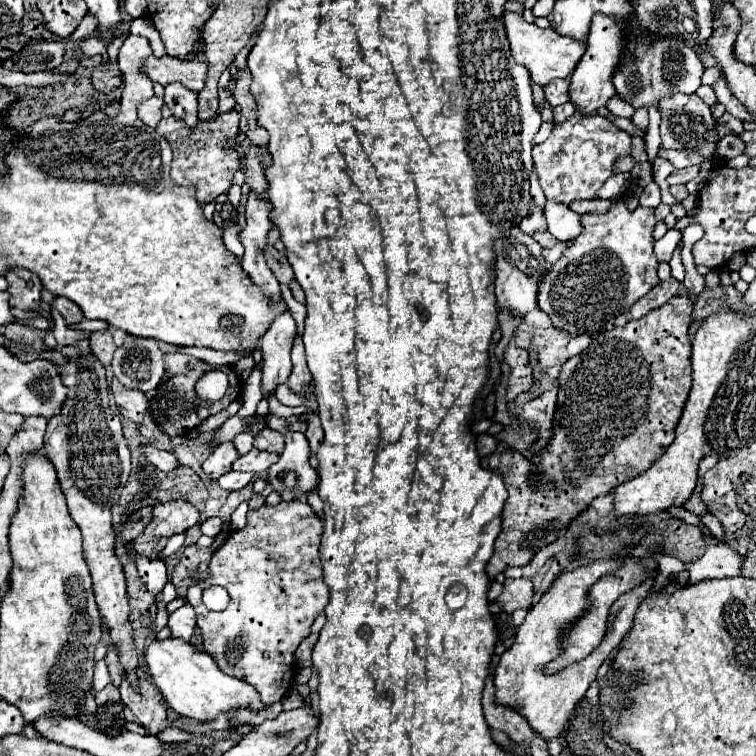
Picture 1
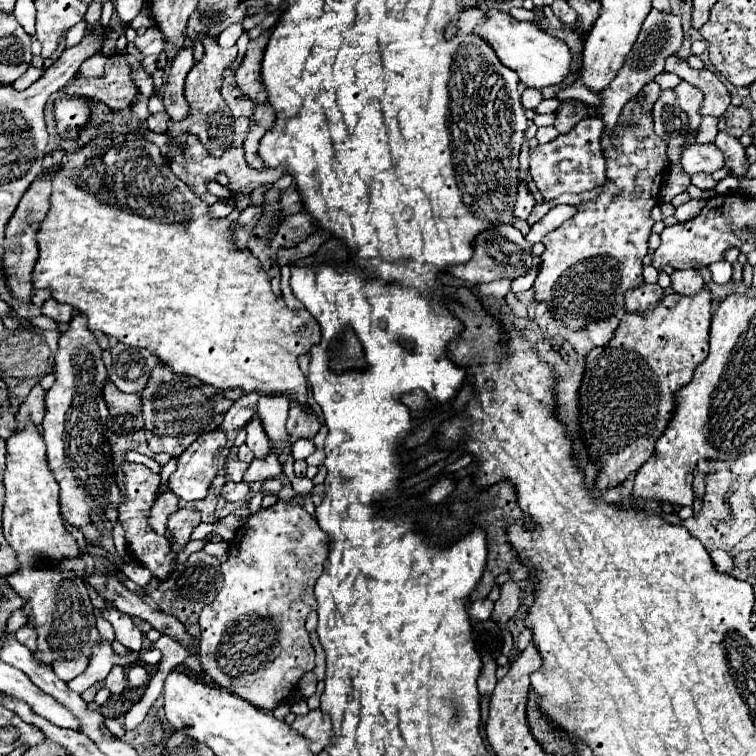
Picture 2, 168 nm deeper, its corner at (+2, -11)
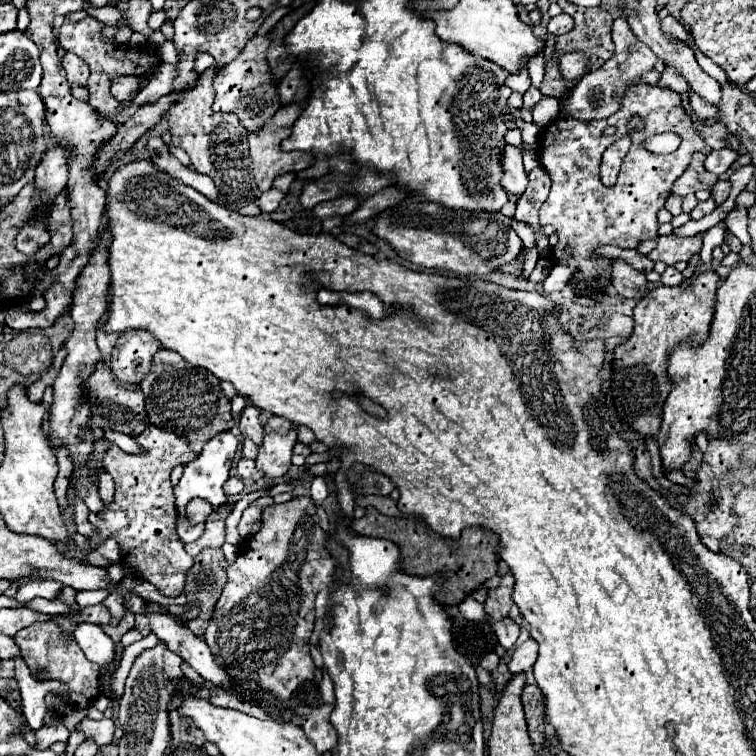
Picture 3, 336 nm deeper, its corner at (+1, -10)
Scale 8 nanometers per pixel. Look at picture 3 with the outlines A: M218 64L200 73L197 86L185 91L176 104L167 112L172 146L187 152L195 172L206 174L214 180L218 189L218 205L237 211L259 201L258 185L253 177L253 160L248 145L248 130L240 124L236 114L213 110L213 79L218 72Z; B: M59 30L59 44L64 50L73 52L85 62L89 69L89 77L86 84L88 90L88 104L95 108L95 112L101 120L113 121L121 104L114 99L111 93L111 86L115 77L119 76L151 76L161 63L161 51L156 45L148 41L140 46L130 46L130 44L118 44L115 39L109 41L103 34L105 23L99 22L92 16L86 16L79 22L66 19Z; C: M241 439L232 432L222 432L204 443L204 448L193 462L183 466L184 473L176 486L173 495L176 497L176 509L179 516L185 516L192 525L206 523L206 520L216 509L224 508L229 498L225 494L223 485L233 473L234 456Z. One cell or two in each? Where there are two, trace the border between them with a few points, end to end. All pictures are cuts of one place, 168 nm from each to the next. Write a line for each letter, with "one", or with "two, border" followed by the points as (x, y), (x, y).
A: one
B: one
C: two, border (215, 509), (202, 497), (194, 497), (185, 506), (185, 515)

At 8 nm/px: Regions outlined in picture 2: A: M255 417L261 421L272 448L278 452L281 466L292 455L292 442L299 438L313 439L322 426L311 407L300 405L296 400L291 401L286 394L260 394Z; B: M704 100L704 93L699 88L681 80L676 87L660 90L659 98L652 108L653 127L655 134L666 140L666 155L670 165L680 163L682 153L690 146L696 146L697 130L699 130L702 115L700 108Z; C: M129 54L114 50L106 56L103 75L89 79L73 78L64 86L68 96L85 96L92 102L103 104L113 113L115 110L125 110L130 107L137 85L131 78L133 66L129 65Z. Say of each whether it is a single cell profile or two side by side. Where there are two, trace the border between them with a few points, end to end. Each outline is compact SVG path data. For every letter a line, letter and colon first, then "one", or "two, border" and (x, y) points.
A: two, border (291, 401), (285, 422), (285, 428), (291, 442)
B: one
C: one

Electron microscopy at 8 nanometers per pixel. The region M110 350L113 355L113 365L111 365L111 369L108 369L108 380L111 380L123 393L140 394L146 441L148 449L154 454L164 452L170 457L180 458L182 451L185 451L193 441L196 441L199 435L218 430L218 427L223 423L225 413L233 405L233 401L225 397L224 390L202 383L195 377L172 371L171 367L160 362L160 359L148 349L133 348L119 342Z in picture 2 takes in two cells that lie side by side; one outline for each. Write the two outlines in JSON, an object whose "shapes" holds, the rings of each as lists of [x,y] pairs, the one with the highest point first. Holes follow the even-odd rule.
{"shapes":[[[[121,342],[110,350],[113,365],[108,369],[108,380],[111,380],[123,393],[143,392],[151,371],[160,364],[160,359],[148,349],[133,348]]],[[[160,362],[151,371],[147,386],[140,393],[148,449],[154,454],[164,452],[170,457],[180,458],[182,451],[199,435],[218,430],[225,413],[233,405],[233,401],[223,392],[195,377],[172,371],[171,367]]]]}

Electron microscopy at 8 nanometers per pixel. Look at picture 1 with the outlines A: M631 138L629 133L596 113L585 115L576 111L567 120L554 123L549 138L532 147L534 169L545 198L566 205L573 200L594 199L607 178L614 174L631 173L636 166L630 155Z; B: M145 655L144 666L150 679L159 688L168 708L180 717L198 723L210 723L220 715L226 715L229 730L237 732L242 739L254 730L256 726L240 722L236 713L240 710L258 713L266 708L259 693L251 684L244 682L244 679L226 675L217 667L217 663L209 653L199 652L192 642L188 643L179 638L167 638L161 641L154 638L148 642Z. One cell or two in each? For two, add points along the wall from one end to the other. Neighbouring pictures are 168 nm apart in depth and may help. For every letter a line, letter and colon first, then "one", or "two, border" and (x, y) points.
A: two, border (629, 155), (622, 154), (615, 160), (612, 168), (613, 174)
B: one

